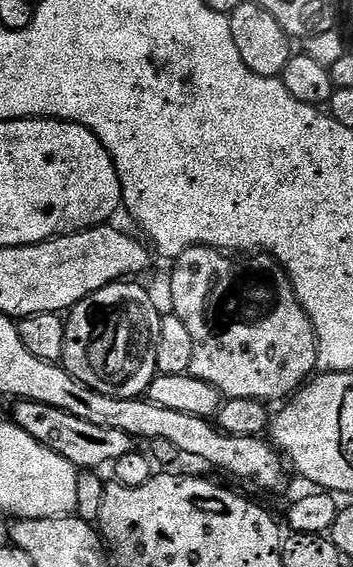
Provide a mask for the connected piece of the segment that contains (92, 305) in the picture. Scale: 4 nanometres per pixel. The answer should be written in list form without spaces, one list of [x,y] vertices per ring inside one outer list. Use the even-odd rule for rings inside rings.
[[[114,283],[84,297],[78,305],[68,310],[63,339],[63,368],[75,379],[87,383],[103,395],[119,399],[131,399],[148,394],[149,384],[158,376],[155,351],[159,347],[159,327],[163,316],[157,310],[153,297],[141,285],[133,283]]]

